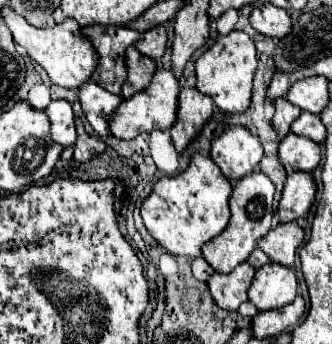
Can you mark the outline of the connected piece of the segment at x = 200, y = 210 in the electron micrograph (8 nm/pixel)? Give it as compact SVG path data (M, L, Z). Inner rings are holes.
M195 154L191 158L189 168L173 178L161 178L151 194L143 200L141 218L149 234L171 254L187 256L189 260L201 256L201 246L211 242L217 234L223 232L227 226L231 212L229 212L229 198L231 198L231 184L221 174L219 166L209 158Z

